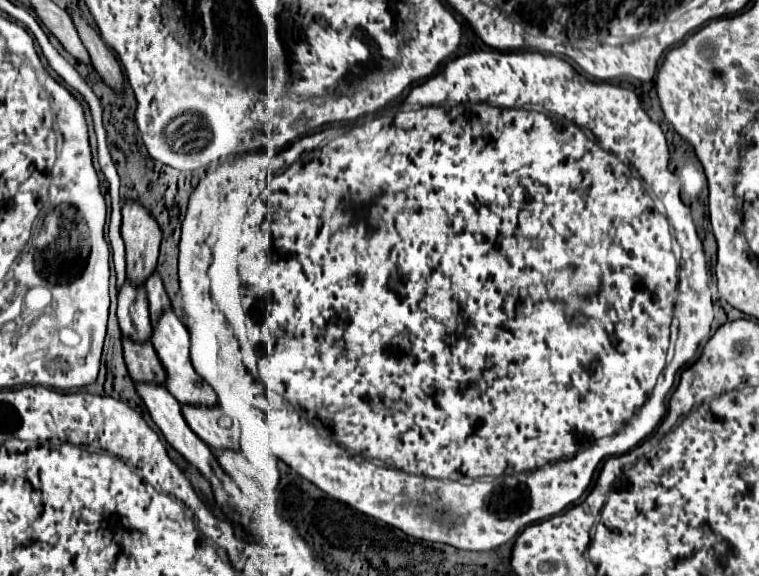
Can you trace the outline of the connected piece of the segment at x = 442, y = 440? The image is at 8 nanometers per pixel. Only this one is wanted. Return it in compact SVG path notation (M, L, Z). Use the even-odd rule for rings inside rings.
M479 50L472 51L469 55L451 59L445 69L441 73L437 73L435 77L431 77L429 81L425 81L423 85L415 87L403 101L403 107L417 107L411 111L395 111L389 115L381 115L375 117L371 121L361 123L359 127L353 129L345 129L343 133L333 133L331 137L327 137L327 133L317 133L317 135L309 135L309 143L307 143L307 133L301 135L297 141L289 143L287 147L275 151L275 153L267 153L267 151L253 151L257 153L244 152L229 159L225 159L224 163L212 167L213 172L209 170L196 169L195 171L177 171L178 193L177 205L181 209L183 216L183 231L181 231L181 241L179 241L179 255L187 257L187 261L179 261L179 279L181 279L181 293L183 291L207 291L207 269L211 263L211 249L217 241L217 229L213 229L213 221L219 223L221 219L221 205L213 205L213 198L216 198L216 190L225 191L229 195L231 201L235 201L237 197L247 197L253 195L253 203L263 203L263 209L259 209L259 225L243 225L243 233L239 239L241 245L241 253L239 253L239 277L243 281L243 293L247 293L247 301L251 301L251 309L247 309L247 335L251 345L255 347L257 359L259 359L259 375L265 383L267 389L267 399L263 405L263 411L267 415L267 425L271 427L271 447L273 453L287 463L293 471L297 471L301 477L305 477L307 481L311 481L313 485L317 485L321 491L325 491L327 495L331 495L333 499L339 499L347 505L351 505L353 509L357 509L359 513L371 515L387 525L393 525L397 529L401 529L403 533L415 537L415 539L427 539L433 543L447 543L453 545L457 549L465 549L465 551L491 551L495 547L505 545L507 541L511 541L513 537L517 537L517 533L521 533L525 527L529 527L535 521L553 517L561 511L565 511L569 505L577 503L581 499L581 495L587 491L593 473L597 469L597 465L607 459L607 457L615 457L615 455L623 455L629 449L633 449L637 443L642 442L661 423L661 419L667 413L667 395L675 383L675 375L681 367L685 367L689 361L693 361L699 351L703 341L707 341L711 337L711 323L713 323L713 301L711 301L711 291L709 291L709 277L707 277L707 261L705 253L703 253L703 245L701 239L697 235L695 223L691 219L691 211L687 205L683 205L683 201L679 199L679 181L677 177L669 171L669 147L665 141L665 135L661 131L661 127L657 123L653 123L647 113L641 109L641 105L637 103L637 95L631 89L625 87L617 87L617 85L609 85L609 83L593 83L587 77L575 73L575 69L553 57L553 55L545 55L539 51L521 51L521 53L501 53L498 50ZM465 101L487 101L487 103L477 103L477 105L455 105L455 103L465 103ZM523 105L541 105L551 113L545 111L537 111L537 109L499 109L499 107L523 107ZM585 129L589 129L597 141L605 141L605 149L591 139ZM673 318L679 319L679 337L675 343L675 355L671 359L671 363L665 365L665 353L667 353L670 343L670 325Z

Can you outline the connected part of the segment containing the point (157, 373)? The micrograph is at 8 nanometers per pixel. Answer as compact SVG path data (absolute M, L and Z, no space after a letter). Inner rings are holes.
M123 337L123 353L133 381L153 381L159 385L165 381L163 365L159 365L159 357L155 357L155 349L151 349L151 341L139 345Z

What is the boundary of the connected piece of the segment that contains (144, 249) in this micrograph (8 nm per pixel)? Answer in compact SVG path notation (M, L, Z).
M127 199L123 205L121 235L127 249L127 277L143 283L157 265L161 227L141 201Z

